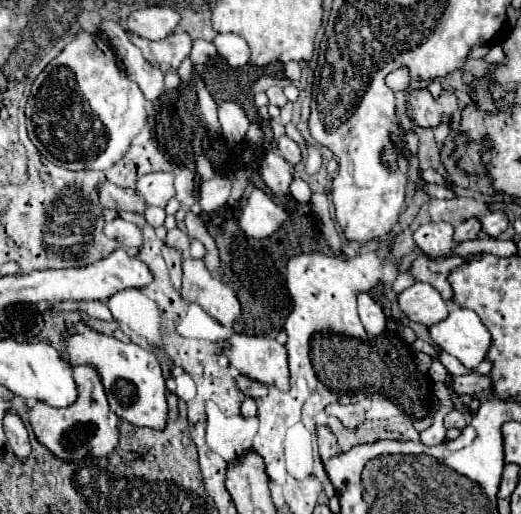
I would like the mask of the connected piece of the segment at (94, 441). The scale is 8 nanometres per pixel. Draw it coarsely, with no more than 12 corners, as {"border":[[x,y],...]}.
{"border":[[91,367],[77,401],[33,403],[29,423],[57,459],[111,457],[121,419]]}

